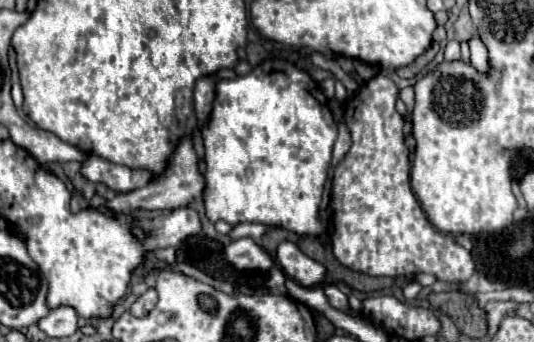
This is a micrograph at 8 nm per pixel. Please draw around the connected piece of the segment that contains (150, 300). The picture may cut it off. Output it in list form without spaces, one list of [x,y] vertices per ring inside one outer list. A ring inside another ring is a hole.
[[[149,287],[133,305],[131,305],[131,313],[133,315],[137,315],[137,317],[141,317],[141,315],[147,315],[153,307],[155,307],[155,303],[157,303],[157,291],[153,289],[153,287]]]

